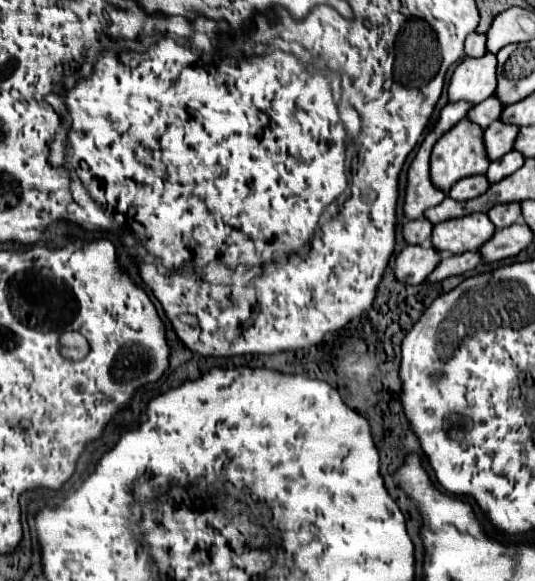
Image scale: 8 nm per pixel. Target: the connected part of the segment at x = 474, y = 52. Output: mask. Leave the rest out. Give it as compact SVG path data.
M472 32L472 34L466 38L466 48L464 48L464 52L466 52L466 56L470 56L470 58L484 56L484 54L486 54L486 34Z

